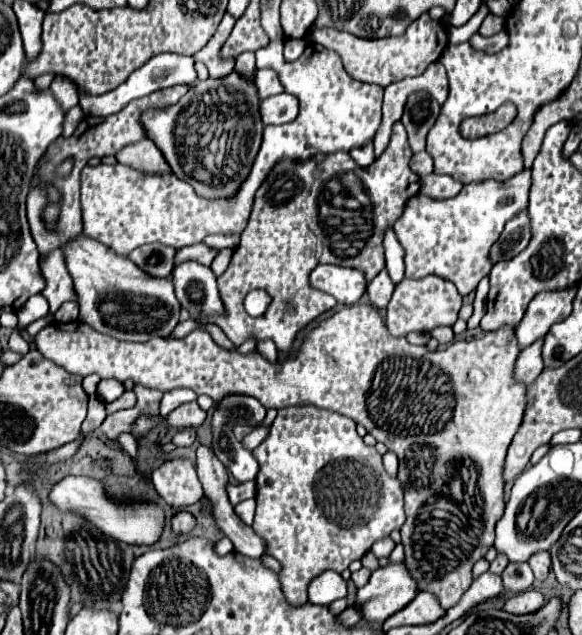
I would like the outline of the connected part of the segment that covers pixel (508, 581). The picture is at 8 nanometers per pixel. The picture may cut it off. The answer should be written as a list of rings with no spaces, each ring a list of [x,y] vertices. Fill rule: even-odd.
[[[508,563],[508,567],[502,571],[502,583],[506,591],[520,593],[532,587],[534,573],[528,563]]]

